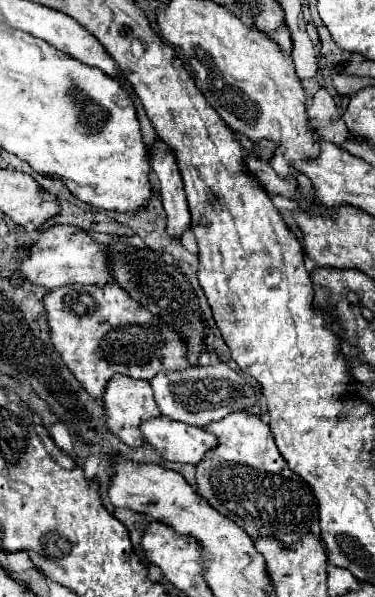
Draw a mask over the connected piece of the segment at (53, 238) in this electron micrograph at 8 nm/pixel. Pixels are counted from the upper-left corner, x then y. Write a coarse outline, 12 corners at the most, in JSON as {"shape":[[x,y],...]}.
{"shape":[[71,225],[43,231],[19,261],[45,289],[113,281],[107,249]]}

